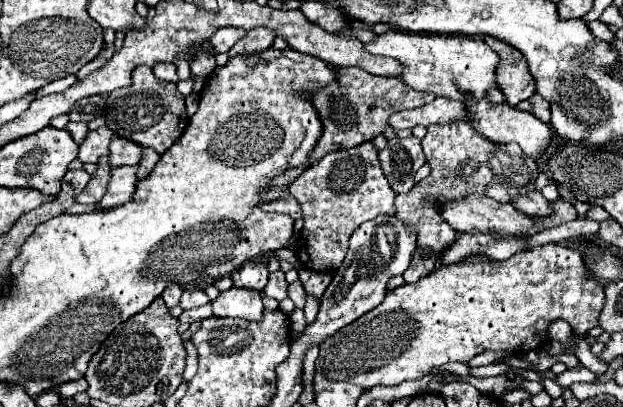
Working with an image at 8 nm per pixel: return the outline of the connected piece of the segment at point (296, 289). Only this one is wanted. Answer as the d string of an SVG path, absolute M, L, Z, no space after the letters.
M296 280L296 282L292 282L288 286L288 298L296 304L296 308L304 308L304 304L306 304L306 292L304 292L300 280Z

